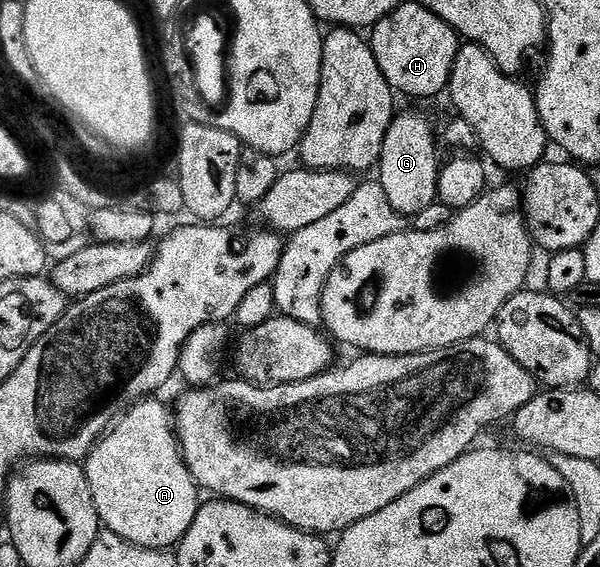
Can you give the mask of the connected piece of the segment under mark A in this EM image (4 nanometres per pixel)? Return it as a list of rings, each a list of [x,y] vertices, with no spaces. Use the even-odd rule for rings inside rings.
[[[145,399],[131,406],[96,442],[83,466],[101,526],[132,545],[168,551],[179,545],[186,531],[190,531],[190,523],[194,523],[194,515],[198,515],[202,504],[202,490],[184,462],[169,406],[167,409],[156,400],[160,399]]]

